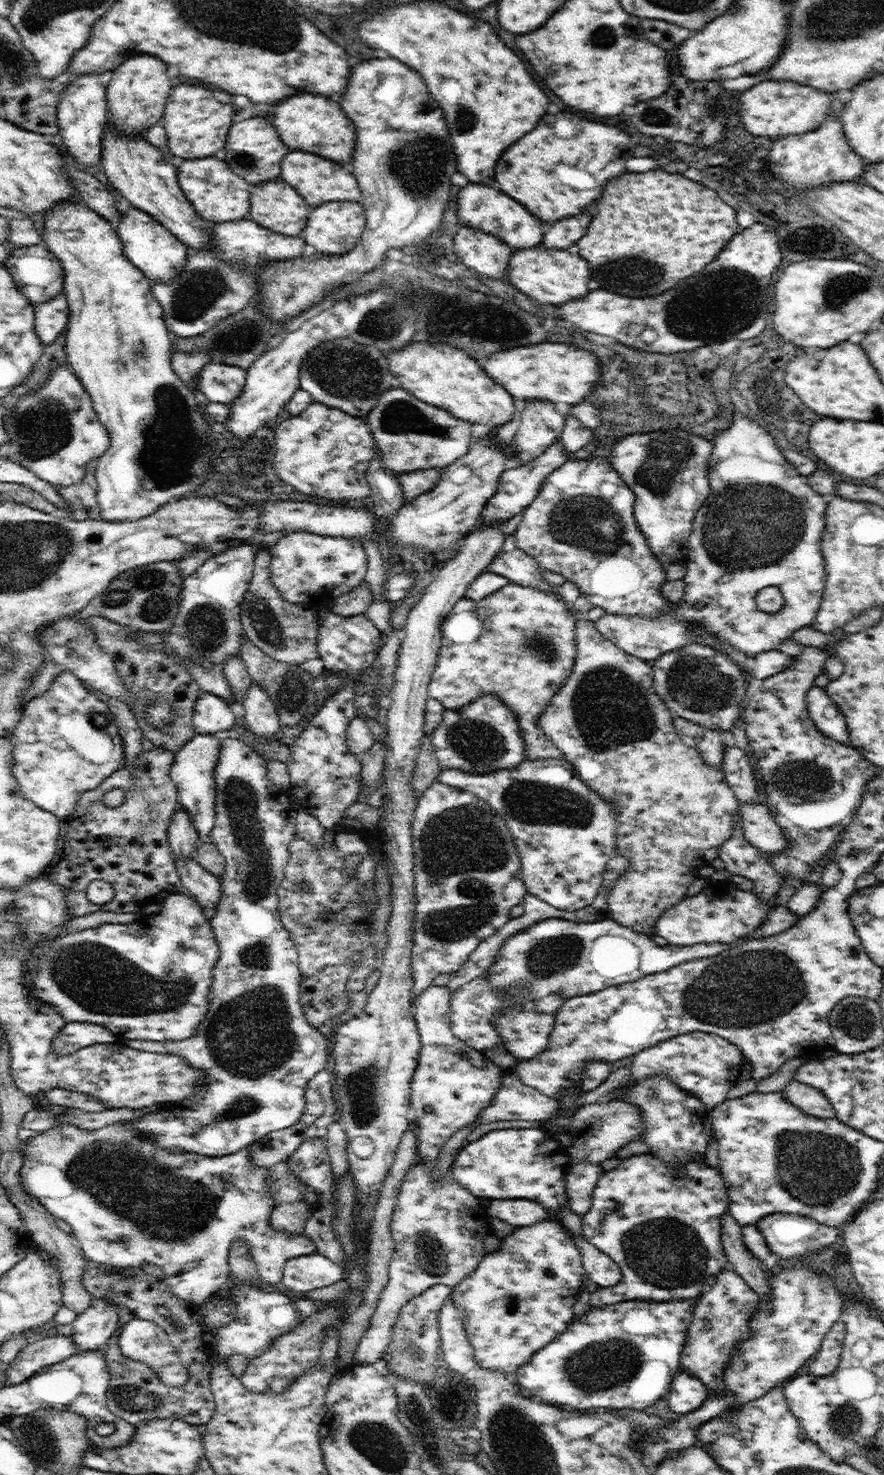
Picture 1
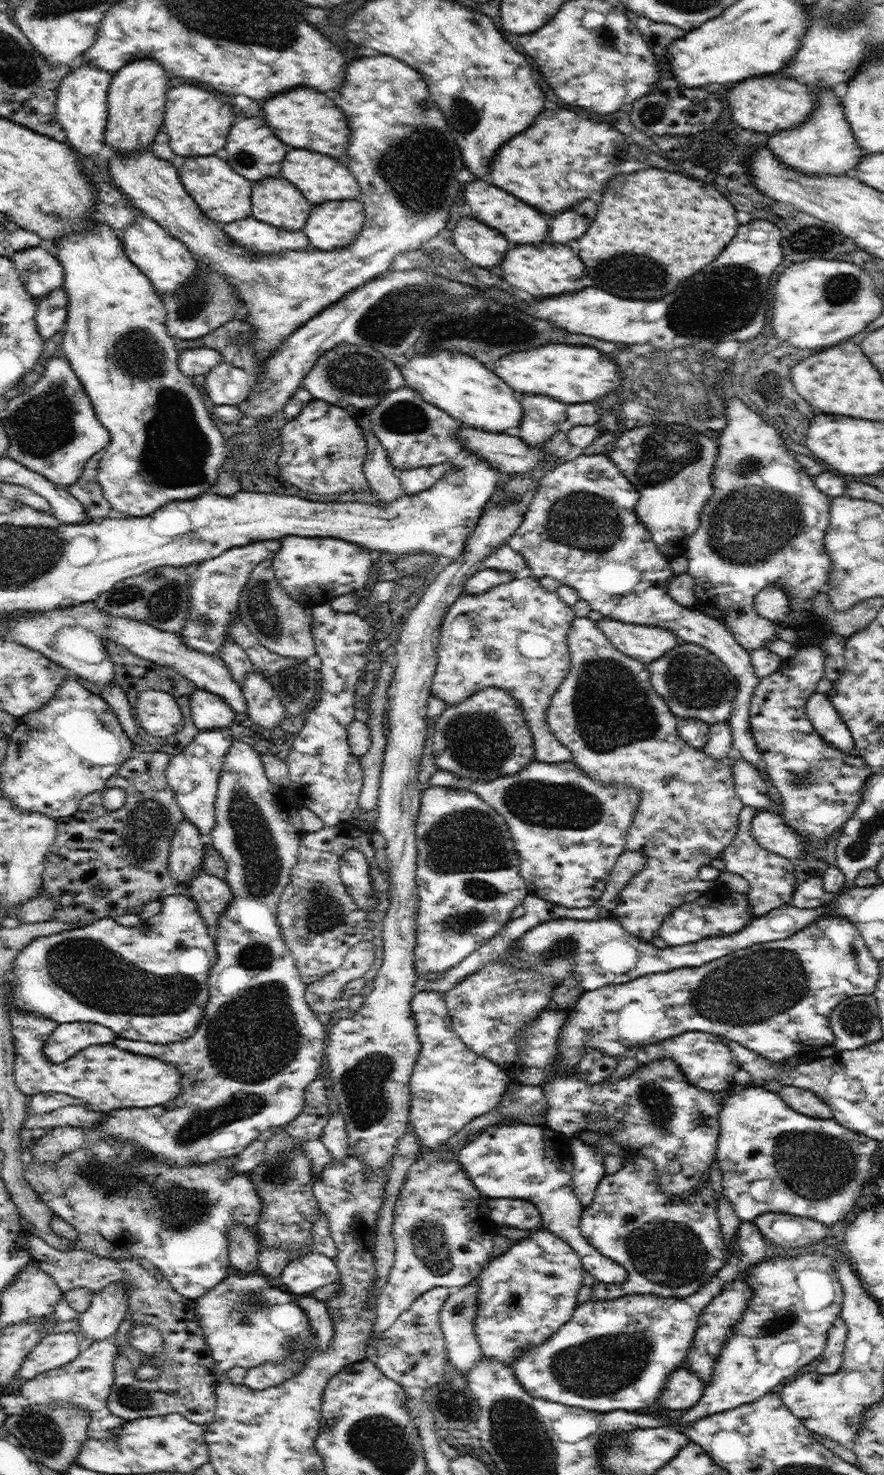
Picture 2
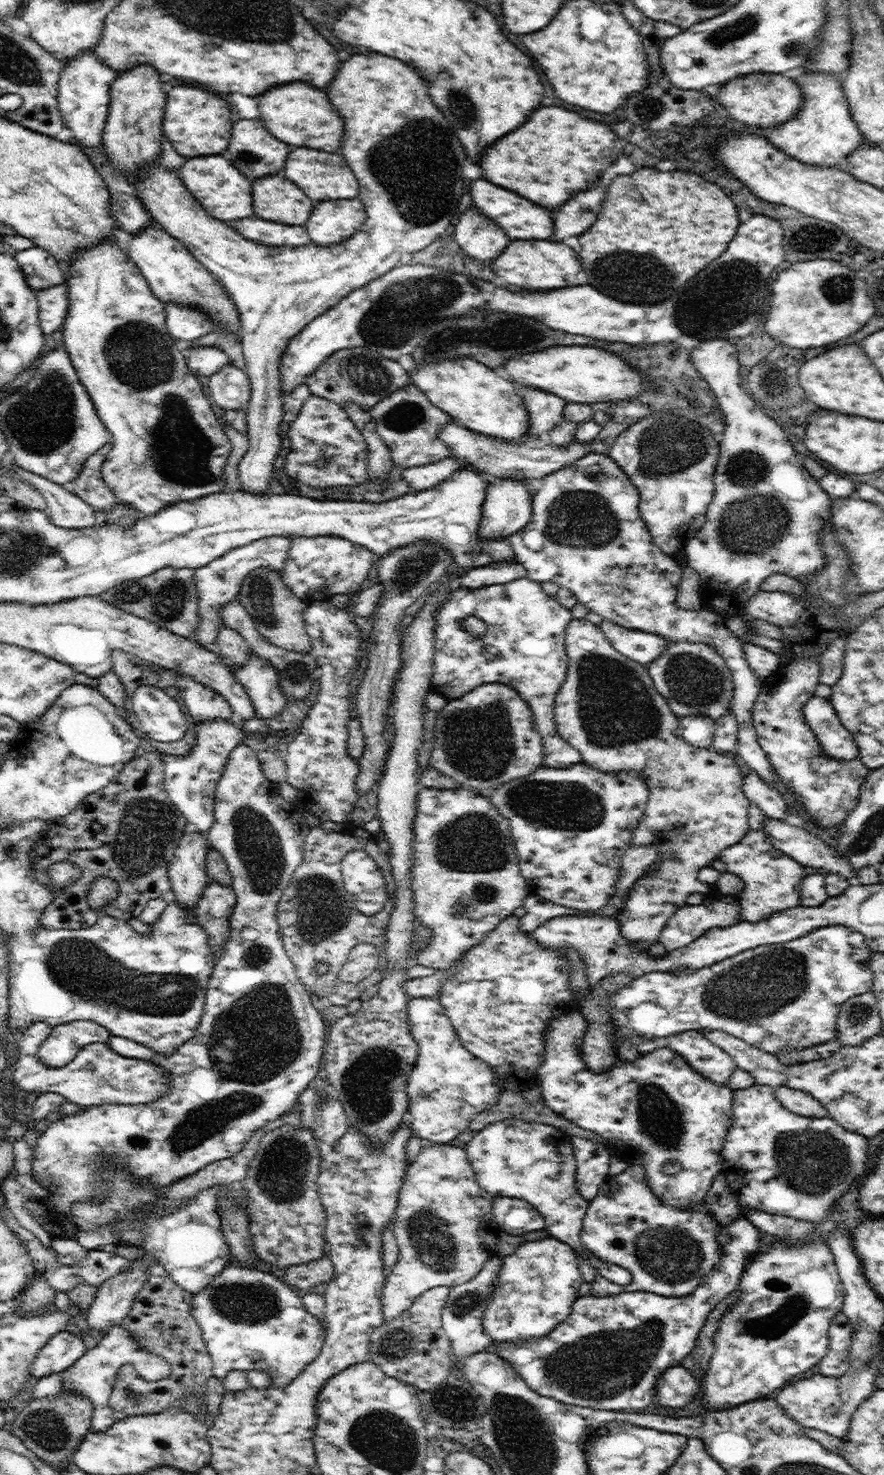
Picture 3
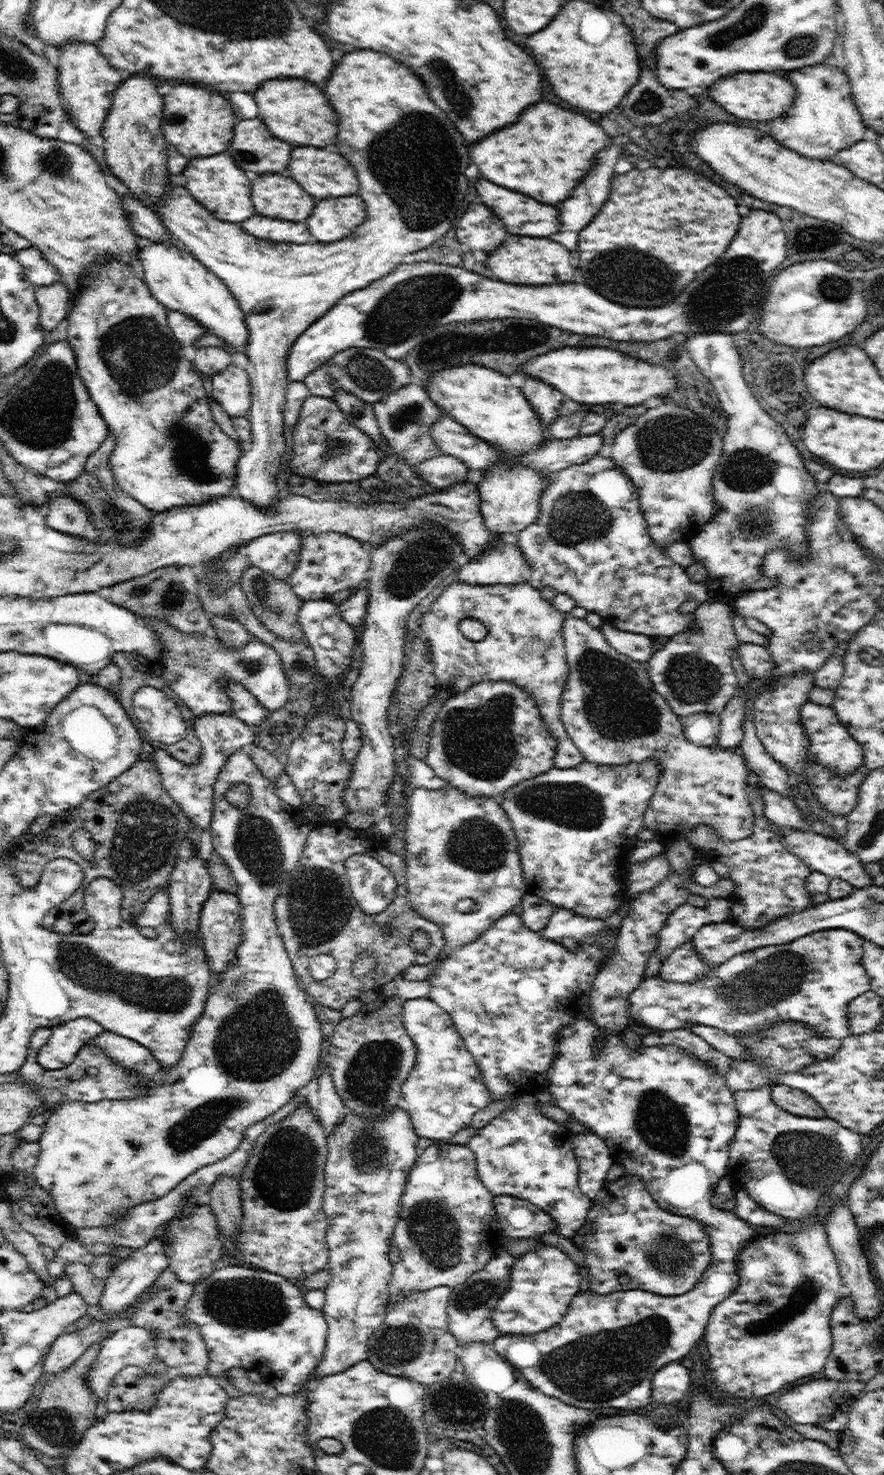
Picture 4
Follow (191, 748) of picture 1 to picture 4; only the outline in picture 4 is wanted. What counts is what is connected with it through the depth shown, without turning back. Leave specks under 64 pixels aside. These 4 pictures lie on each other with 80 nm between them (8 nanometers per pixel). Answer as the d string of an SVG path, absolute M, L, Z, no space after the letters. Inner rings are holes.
M205 714L195 717L195 735L201 742L201 761L196 764L186 764L171 756L166 750L156 750L153 758L156 768L161 776L162 784L166 792L177 802L184 814L192 823L200 825L203 829L211 825L213 815L213 788L222 766L234 752L252 746L255 740L253 728L250 728L243 720L232 714Z

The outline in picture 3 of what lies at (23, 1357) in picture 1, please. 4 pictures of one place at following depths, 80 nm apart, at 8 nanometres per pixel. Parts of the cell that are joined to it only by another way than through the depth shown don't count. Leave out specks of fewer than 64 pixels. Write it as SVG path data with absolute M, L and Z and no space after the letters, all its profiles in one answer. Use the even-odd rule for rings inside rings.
M63 1330L42 1347L32 1365L31 1374L43 1378L62 1372L74 1365L86 1349L87 1346L82 1338Z

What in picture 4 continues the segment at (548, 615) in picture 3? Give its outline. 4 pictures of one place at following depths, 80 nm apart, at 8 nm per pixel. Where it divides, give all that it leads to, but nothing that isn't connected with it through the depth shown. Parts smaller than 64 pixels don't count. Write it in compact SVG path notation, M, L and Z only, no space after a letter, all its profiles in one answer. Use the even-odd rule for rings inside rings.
M460 581L453 582L446 587L434 600L430 610L422 614L422 620L420 620L420 632L422 632L422 636L426 636L426 640L431 646L435 666L433 673L438 679L437 690L446 689L455 695L468 690L480 681L487 680L503 680L521 686L528 694L531 694L531 697L534 697L534 700L537 700L543 721L557 738L554 767L563 769L575 767L585 761L582 752L578 750L566 732L561 719L562 691L565 689L569 677L565 642L562 636L564 620L566 620L566 614L554 609L550 600L546 601L542 598L540 588L534 588L529 582L476 586ZM466 617L482 622L488 632L486 638L474 641L463 635L461 621Z

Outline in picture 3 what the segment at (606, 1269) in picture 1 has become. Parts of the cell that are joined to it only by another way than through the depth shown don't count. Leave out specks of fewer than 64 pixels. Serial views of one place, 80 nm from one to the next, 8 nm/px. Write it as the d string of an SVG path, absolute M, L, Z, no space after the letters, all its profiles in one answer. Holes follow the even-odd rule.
M506 1118L492 1122L482 1130L476 1131L472 1140L463 1146L476 1173L476 1180L486 1192L490 1192L492 1196L496 1197L524 1198L544 1217L544 1230L552 1237L560 1240L560 1242L569 1244L577 1254L588 1260L595 1268L596 1274L602 1275L610 1282L615 1282L622 1286L630 1284L631 1272L629 1270L596 1258L582 1244L580 1233L589 1201L577 1189L577 1164L573 1153L571 1136L566 1131L544 1123L530 1122L530 1120L526 1121L518 1118Z

